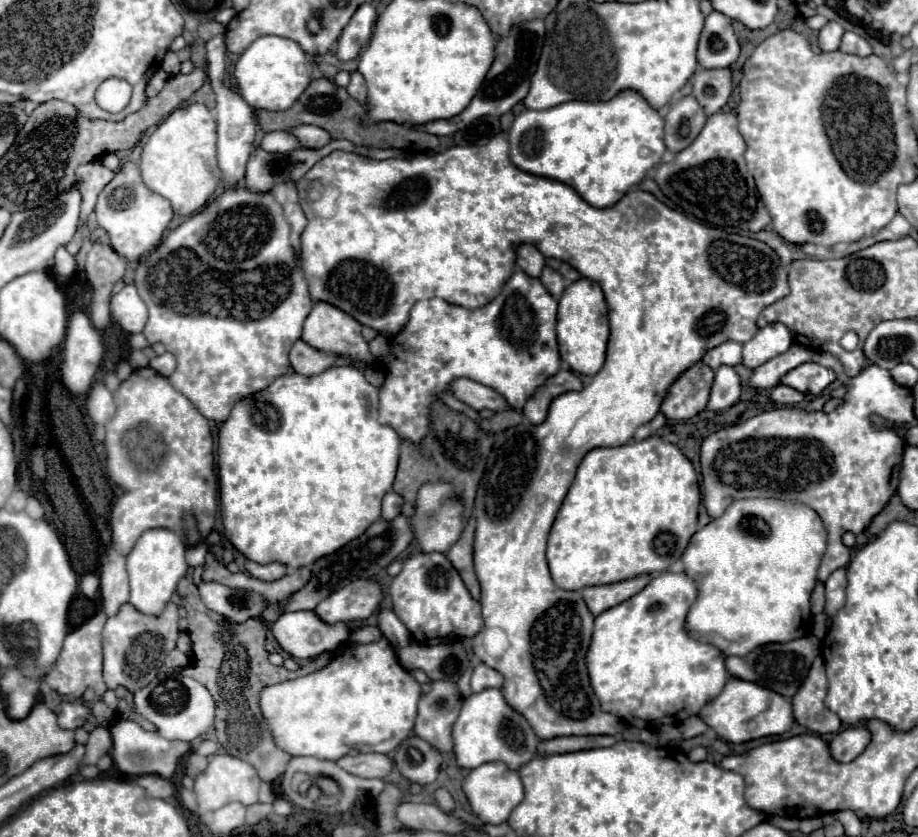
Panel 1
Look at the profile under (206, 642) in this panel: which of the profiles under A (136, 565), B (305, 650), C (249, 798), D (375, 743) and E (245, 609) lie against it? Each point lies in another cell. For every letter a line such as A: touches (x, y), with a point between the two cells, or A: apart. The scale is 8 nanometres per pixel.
A: touches (177, 585)
B: touches (320, 654)
C: touches (251, 766)
D: touches (276, 684)
E: touches (219, 613)

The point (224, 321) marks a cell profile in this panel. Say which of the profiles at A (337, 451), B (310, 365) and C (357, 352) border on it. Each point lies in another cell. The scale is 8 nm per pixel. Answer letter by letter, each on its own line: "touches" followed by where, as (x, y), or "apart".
A: touches (253, 394)
B: touches (288, 354)
C: touches (302, 330)

